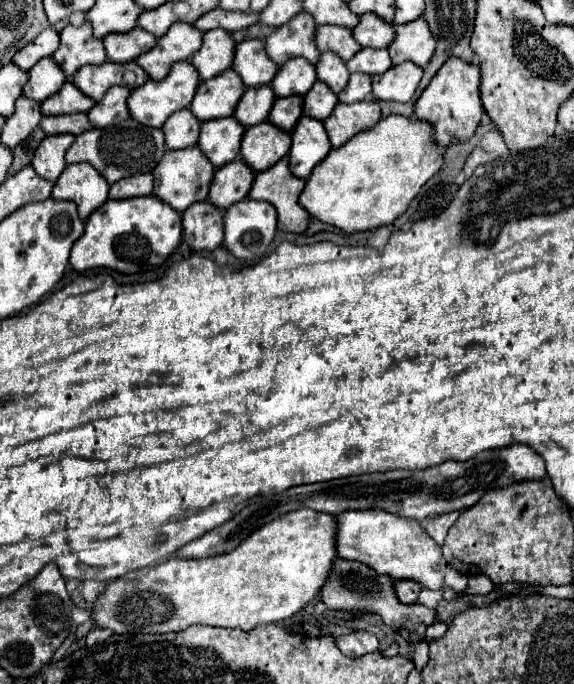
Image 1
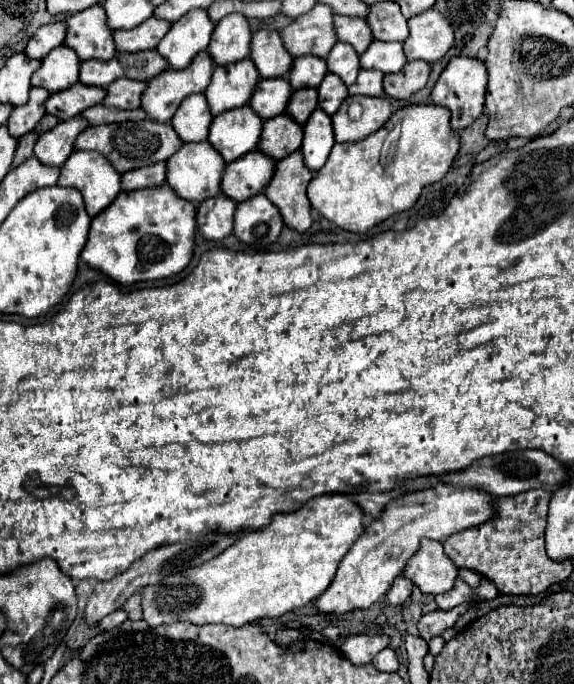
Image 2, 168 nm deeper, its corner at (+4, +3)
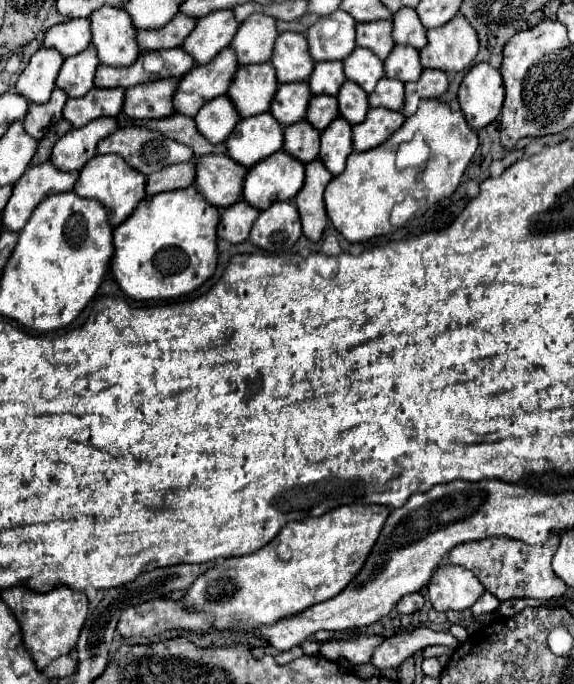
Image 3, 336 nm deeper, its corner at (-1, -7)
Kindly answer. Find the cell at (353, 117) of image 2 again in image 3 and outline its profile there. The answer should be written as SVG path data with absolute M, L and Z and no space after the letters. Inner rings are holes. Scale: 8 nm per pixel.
M369 109L367 119L363 123L353 125L353 149L369 151L383 141L387 141L401 125L405 117L399 111L391 109Z

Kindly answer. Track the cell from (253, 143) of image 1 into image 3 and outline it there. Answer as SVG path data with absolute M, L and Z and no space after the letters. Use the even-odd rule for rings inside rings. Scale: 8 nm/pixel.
M307 121L289 125L283 133L283 151L291 153L301 163L309 163L319 153L319 131Z

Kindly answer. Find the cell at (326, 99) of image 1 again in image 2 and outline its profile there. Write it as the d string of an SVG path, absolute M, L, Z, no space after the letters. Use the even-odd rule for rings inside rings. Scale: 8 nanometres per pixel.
M328 73L322 85L318 87L318 95L320 95L320 109L326 109L326 113L332 115L338 111L342 101L348 97L348 87L338 75Z

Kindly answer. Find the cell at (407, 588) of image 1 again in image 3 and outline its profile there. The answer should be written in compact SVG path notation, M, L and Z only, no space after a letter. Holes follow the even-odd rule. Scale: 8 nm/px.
M411 593L411 595L405 595L399 603L397 603L397 611L403 615L403 613L415 613L423 607L425 599L421 593Z

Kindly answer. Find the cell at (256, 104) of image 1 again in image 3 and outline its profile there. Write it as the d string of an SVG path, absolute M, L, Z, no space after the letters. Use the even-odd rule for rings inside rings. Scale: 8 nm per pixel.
M305 81L285 83L285 85L279 85L269 111L271 115L275 115L275 119L279 119L283 127L289 127L305 117L309 99L311 99L311 91Z

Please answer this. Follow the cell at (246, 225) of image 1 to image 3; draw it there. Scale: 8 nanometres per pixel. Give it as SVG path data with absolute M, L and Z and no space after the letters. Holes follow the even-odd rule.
M279 201L259 213L251 229L249 241L261 247L263 251L275 255L289 251L299 237L301 237L301 221L295 203Z

